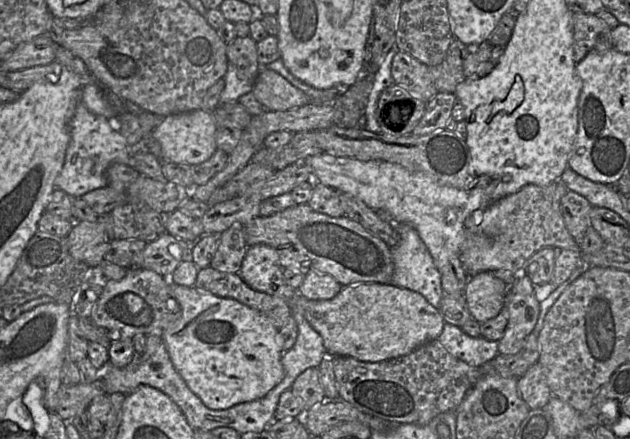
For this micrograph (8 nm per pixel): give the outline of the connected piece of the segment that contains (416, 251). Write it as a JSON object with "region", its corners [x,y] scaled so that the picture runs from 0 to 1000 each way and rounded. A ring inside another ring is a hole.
{"region":[[[630,510],[627,524],[632,533],[632,554],[619,567],[625,599],[619,647],[668,670],[679,690],[697,706],[703,677],[700,622],[692,610],[676,556],[660,522],[649,510]]]}

